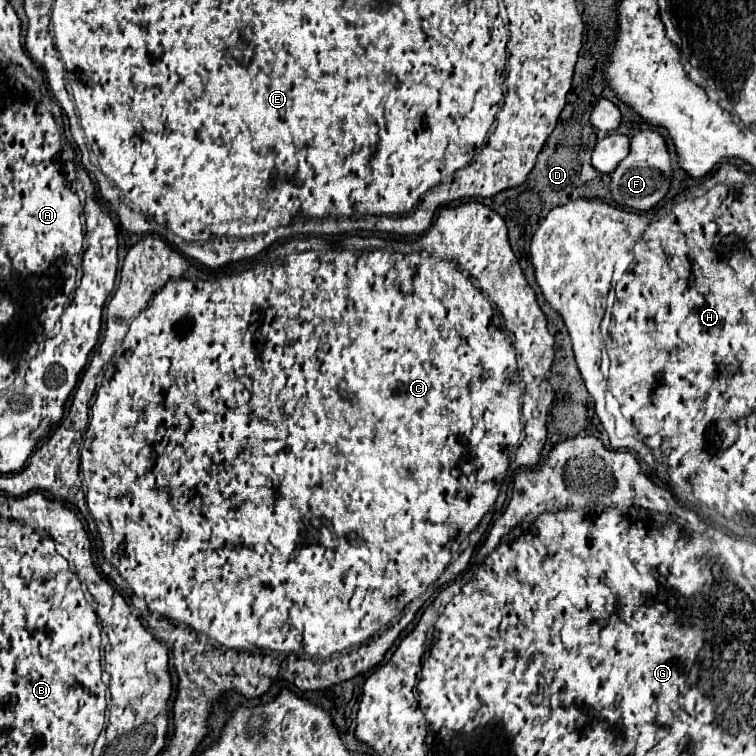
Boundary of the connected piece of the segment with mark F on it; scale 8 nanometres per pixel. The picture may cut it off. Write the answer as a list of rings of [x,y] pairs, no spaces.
[[[641,130],[631,138],[631,152],[629,156],[611,172],[611,192],[613,198],[621,206],[629,206],[633,210],[649,210],[653,208],[669,190],[673,180],[673,160],[667,150],[665,138],[657,130]]]

